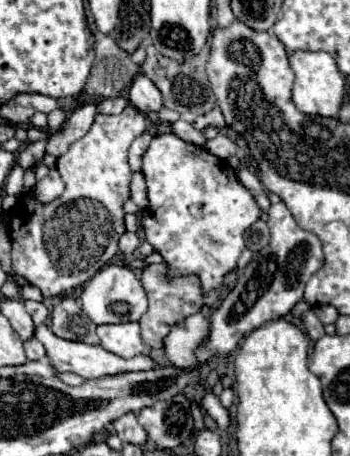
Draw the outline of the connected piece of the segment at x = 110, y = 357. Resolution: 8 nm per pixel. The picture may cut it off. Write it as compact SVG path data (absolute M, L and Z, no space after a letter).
M41 325L35 335L43 343L55 373L75 373L75 375L81 375L83 379L97 379L97 377L103 377L103 375L117 375L117 373L125 373L125 371L145 371L145 369L153 367L153 359L149 355L137 355L137 357L131 357L131 359L123 359L115 353L105 351L99 345L85 345L85 343L79 343L79 341L61 339L61 337L53 335L45 325Z

